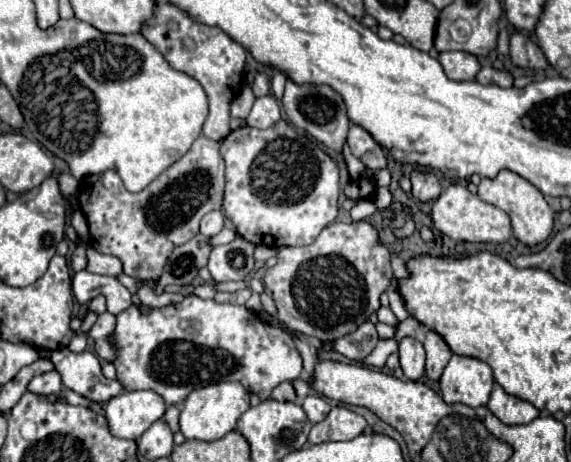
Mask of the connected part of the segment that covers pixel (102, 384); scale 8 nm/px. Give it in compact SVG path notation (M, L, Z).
M58 349L52 353L50 361L60 373L62 383L90 401L106 403L124 391L116 379L110 381L104 377L100 365L92 365L90 351L72 353L70 349Z

